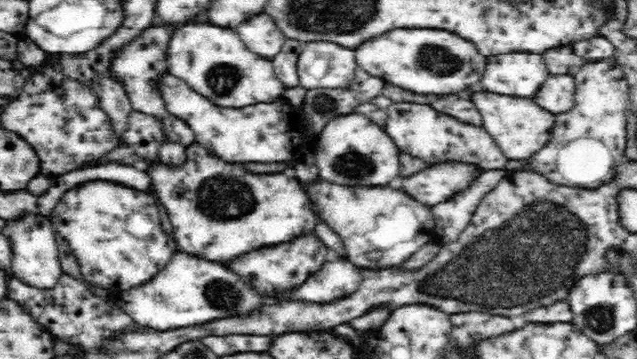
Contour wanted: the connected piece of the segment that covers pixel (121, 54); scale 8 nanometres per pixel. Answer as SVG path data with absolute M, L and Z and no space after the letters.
M164 24L152 25L150 28L141 30L139 35L125 42L110 59L108 70L109 77L122 85L129 96L129 101L134 111L156 116L166 116L168 109L166 101L160 93L160 80L162 76L169 74L167 52L170 38L180 28L180 24L164 26Z

